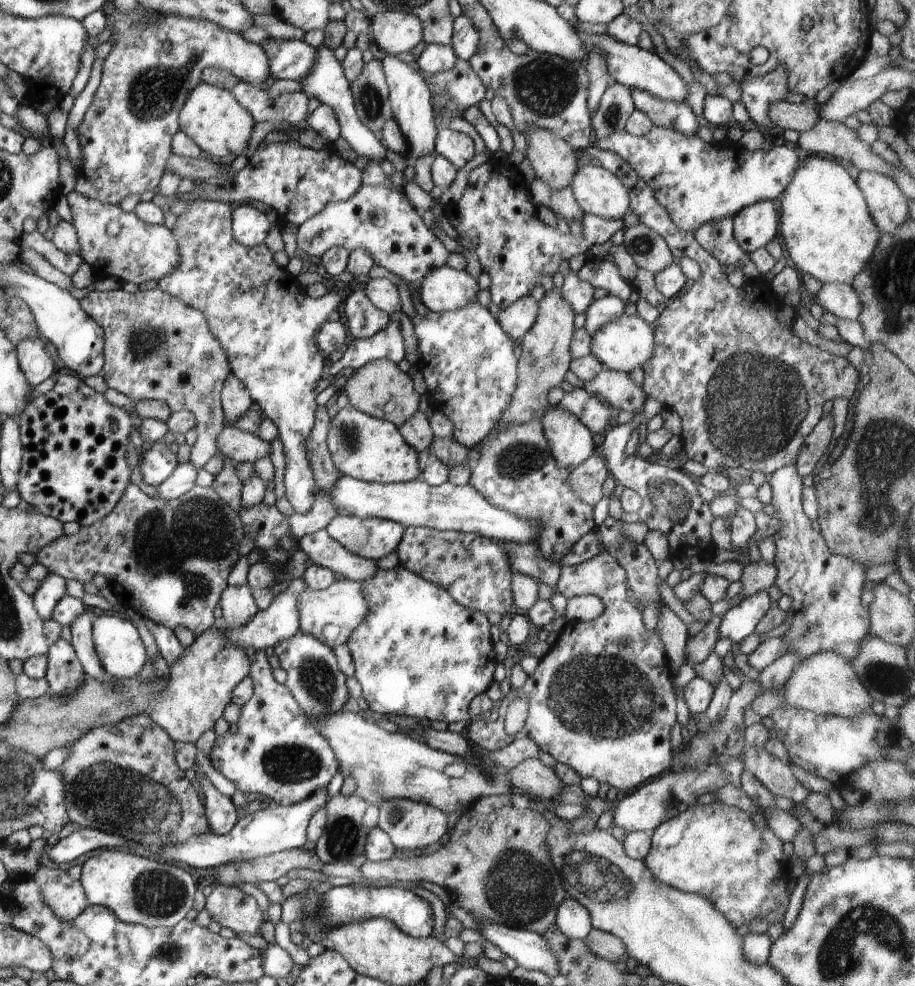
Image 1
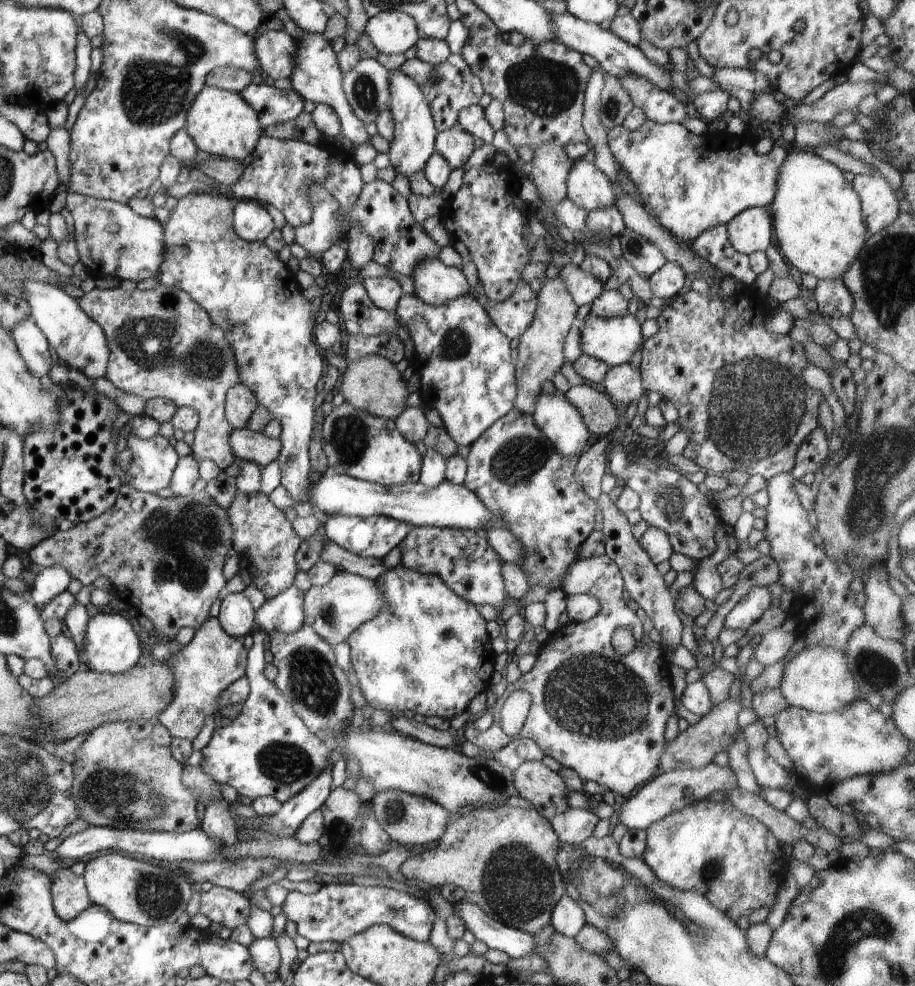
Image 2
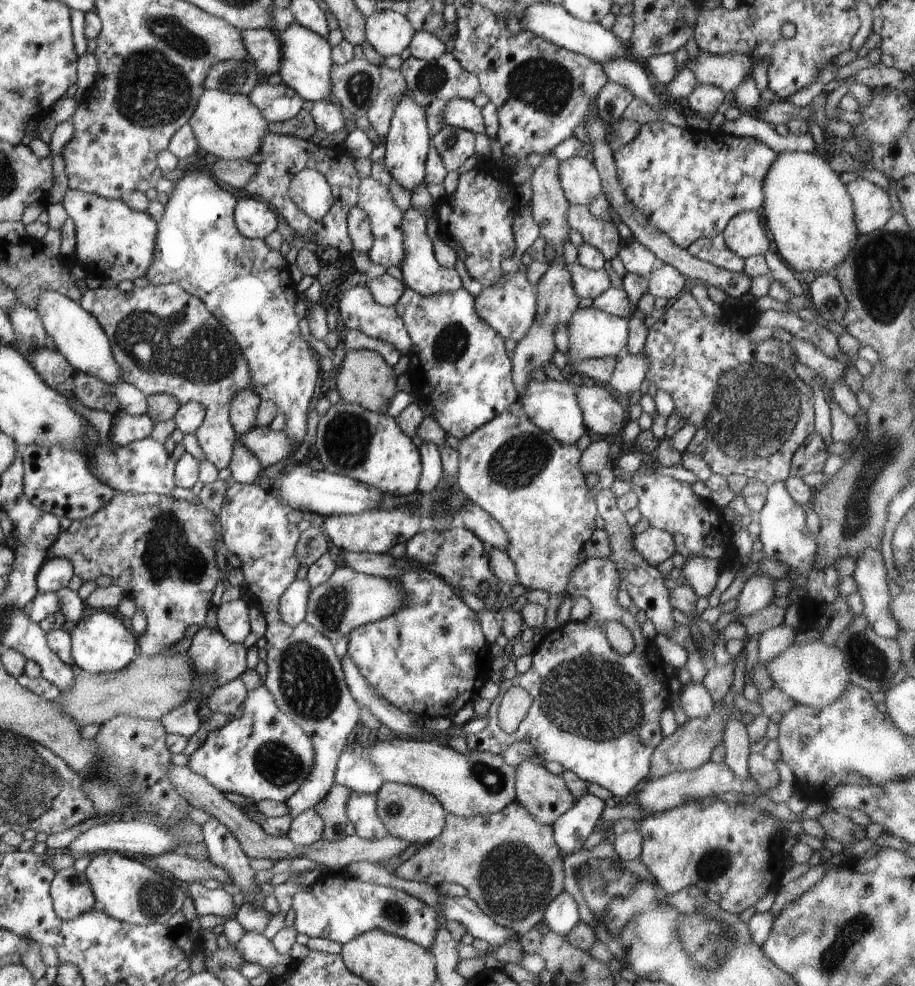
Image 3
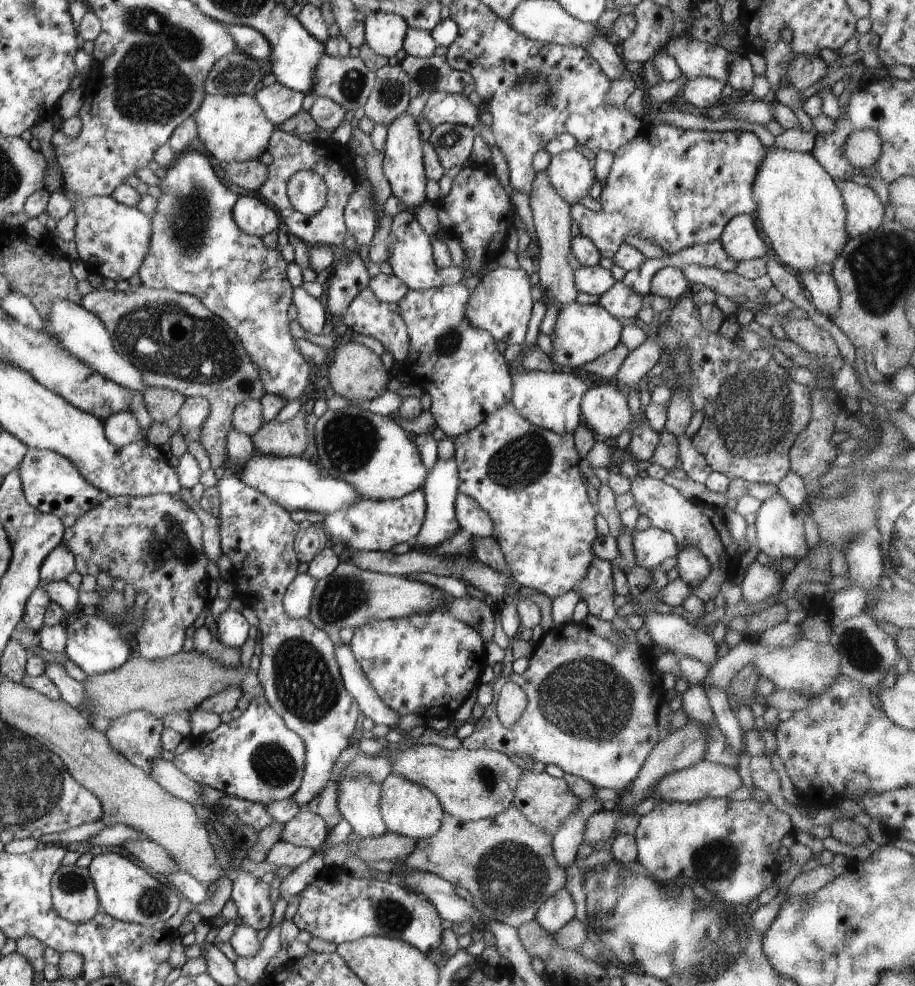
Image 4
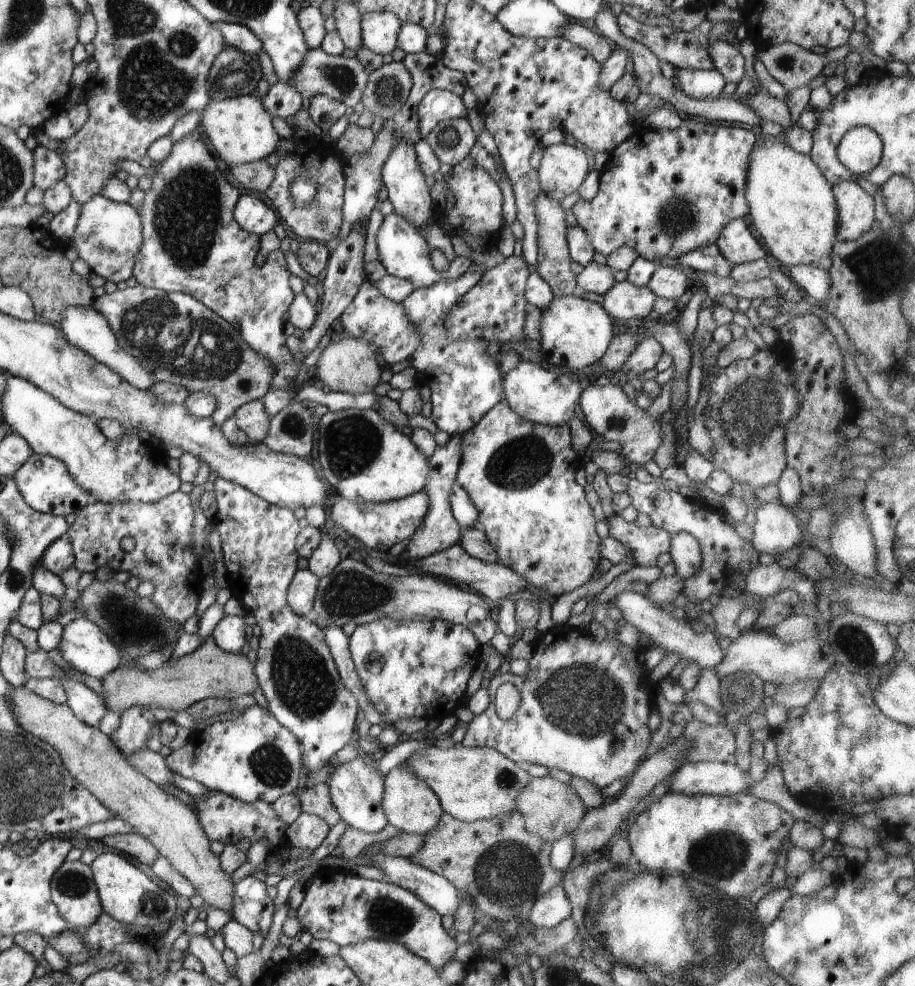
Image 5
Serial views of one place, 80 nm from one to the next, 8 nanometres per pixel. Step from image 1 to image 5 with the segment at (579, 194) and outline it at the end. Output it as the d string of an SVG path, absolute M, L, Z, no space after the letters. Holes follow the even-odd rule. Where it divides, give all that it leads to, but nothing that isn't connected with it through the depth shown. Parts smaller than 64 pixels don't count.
M554 144L544 148L536 170L541 190L560 201L578 190L590 172L590 162L582 146Z

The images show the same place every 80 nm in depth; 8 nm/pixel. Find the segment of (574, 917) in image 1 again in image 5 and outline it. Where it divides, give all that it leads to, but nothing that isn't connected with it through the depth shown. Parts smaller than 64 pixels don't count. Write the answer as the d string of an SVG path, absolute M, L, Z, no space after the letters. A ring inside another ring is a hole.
M558 884L542 897L537 898L527 914L527 920L534 927L549 929L570 917L571 910L572 907L564 888Z

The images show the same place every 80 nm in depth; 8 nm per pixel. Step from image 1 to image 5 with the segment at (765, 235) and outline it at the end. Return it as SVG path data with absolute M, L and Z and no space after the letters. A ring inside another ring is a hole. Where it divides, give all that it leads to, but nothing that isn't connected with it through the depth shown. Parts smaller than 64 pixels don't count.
M742 218L725 224L715 245L732 266L766 258L764 245L752 236L748 224Z

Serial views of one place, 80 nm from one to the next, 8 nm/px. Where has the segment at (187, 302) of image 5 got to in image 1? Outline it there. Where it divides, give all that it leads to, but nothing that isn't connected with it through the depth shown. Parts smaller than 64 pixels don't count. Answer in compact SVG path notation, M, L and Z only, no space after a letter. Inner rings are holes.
M159 286L147 291L134 293L117 289L111 291L91 291L79 300L82 310L91 316L104 331L103 355L105 363L101 372L109 388L114 388L134 401L154 399L166 401L174 411L182 409L194 413L197 420L198 437L190 447L189 461L200 470L210 458L226 458L217 443L224 430L223 405L220 392L231 372L228 355L220 340L211 332L204 313L186 304L180 297L162 290Z

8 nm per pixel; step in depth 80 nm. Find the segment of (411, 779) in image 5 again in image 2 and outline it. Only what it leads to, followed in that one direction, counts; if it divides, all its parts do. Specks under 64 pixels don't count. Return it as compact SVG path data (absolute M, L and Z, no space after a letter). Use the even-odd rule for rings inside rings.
M398 789L380 791L370 802L372 802L375 817L380 826L390 835L391 840L406 847L414 844L422 846L422 844L438 840L443 835L447 820L451 815L451 812L432 799Z

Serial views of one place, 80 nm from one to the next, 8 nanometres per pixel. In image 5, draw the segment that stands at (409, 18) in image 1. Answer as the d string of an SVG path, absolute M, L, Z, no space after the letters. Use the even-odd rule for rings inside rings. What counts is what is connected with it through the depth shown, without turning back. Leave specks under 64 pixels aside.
M372 11L361 16L363 46L374 54L391 54L397 47L397 36L403 22L390 11Z

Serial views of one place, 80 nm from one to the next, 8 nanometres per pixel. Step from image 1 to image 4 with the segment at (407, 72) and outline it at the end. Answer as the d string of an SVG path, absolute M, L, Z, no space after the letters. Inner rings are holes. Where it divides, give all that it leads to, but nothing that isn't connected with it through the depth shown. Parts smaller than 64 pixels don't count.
M400 113L400 116L388 125L387 139L384 143L383 172L394 196L408 208L416 213L428 200L426 197L425 168L423 163L423 140L417 120L410 113Z

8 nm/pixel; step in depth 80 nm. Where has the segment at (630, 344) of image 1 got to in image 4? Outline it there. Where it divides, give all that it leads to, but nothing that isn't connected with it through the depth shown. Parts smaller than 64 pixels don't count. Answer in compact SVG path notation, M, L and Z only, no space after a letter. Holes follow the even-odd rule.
M577 301L562 307L557 311L554 334L551 338L552 354L550 360L554 366L569 366L580 368L584 363L592 362L599 356L612 350L620 342L622 324L598 303L583 305Z

